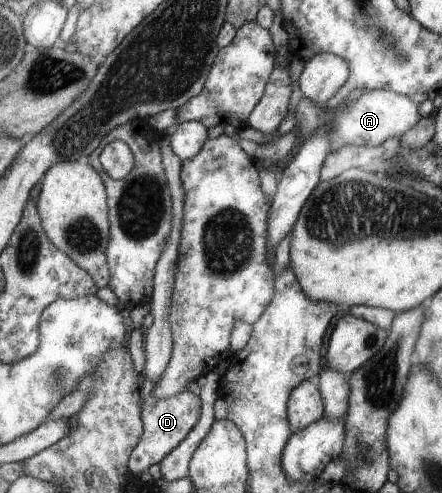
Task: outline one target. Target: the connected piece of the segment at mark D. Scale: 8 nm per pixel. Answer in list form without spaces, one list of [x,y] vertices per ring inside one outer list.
[[[189,390],[175,394],[169,399],[159,399],[151,394],[145,397],[141,406],[144,430],[140,441],[129,458],[130,475],[148,471],[152,464],[158,464],[169,452],[172,452],[184,437],[195,427],[201,411],[201,398]]]

